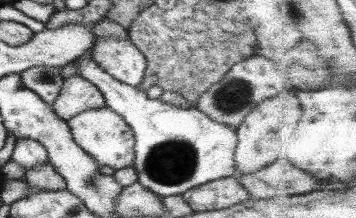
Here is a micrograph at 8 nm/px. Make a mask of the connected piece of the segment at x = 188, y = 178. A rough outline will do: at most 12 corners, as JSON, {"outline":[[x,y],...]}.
{"outline":[[91,57],[78,75],[134,133],[133,169],[160,197],[234,177],[237,134],[149,99]]}

